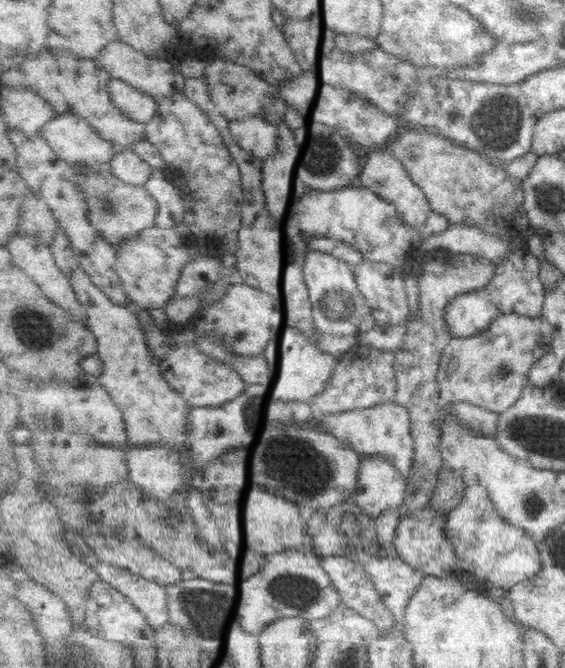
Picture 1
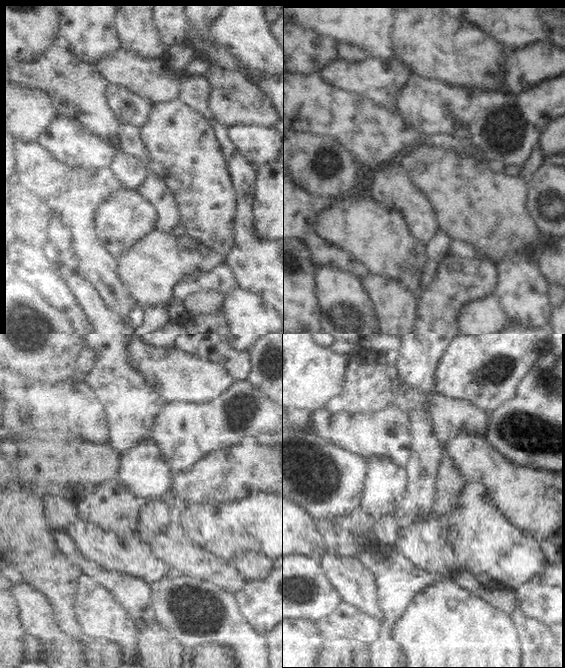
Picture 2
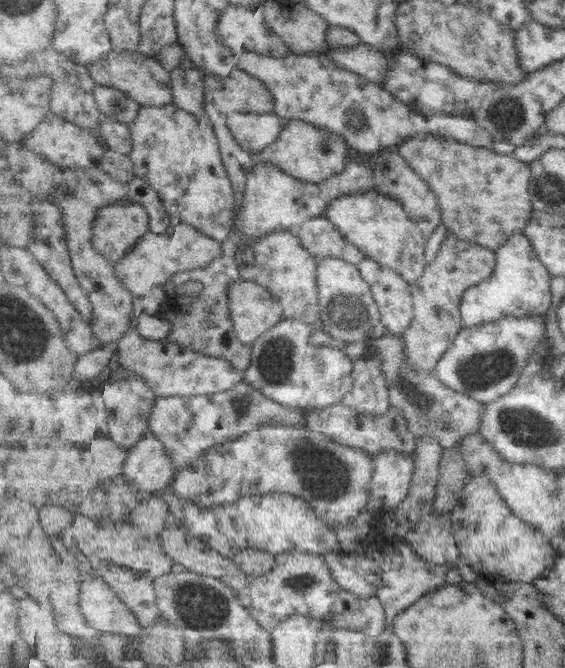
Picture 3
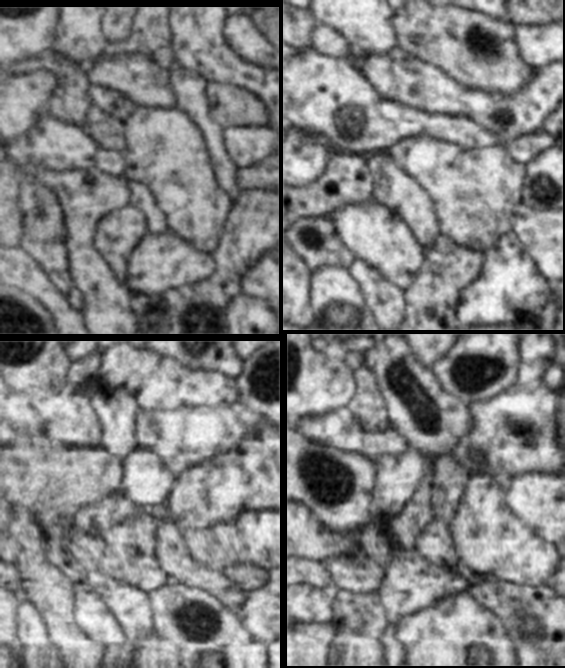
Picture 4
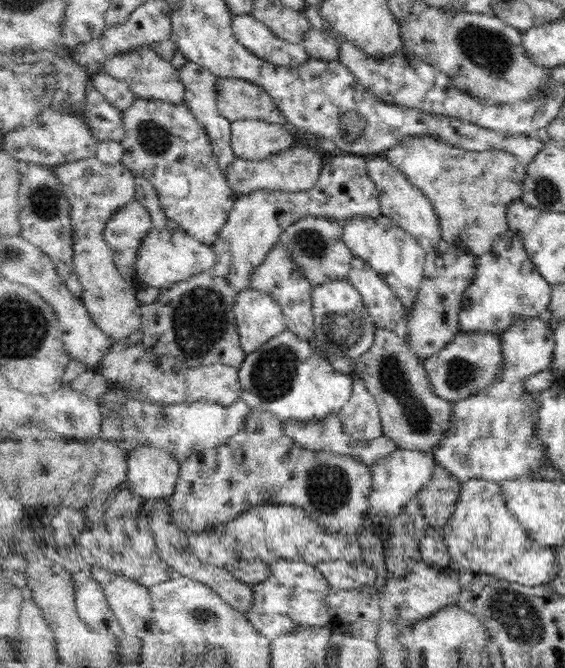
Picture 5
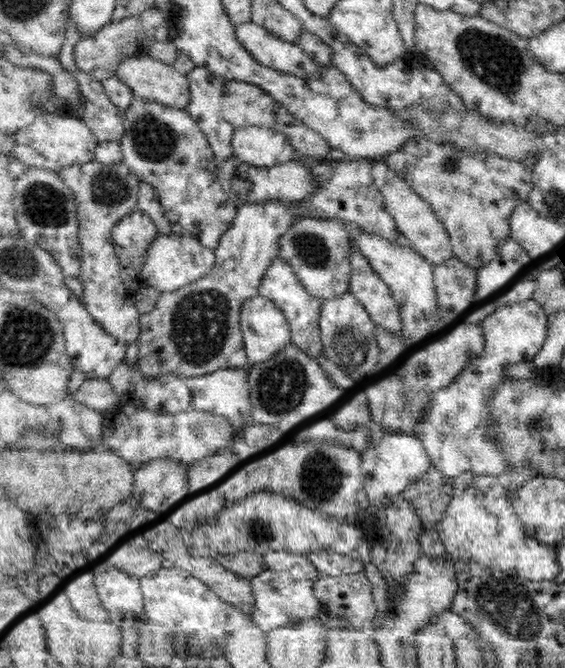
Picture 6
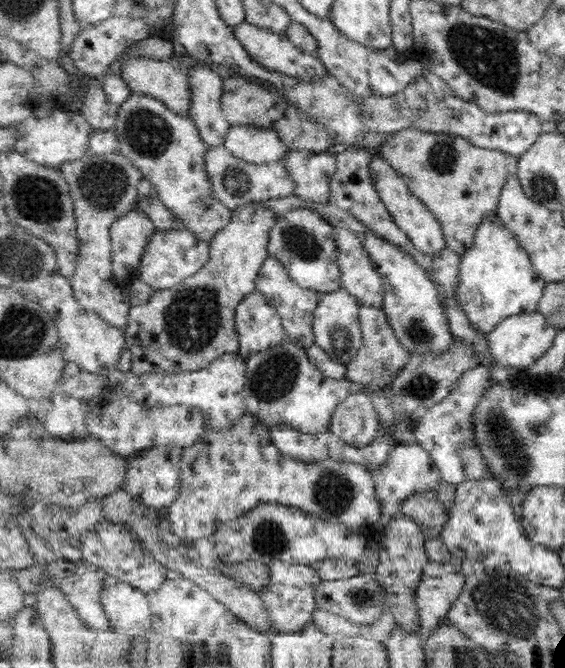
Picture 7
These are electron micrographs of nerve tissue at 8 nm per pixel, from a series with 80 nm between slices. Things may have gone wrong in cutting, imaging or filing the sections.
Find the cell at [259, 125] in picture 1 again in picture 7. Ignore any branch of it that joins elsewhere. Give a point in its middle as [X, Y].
[258, 146]

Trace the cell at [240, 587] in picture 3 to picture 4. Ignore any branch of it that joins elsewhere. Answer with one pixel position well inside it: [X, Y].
[173, 556]

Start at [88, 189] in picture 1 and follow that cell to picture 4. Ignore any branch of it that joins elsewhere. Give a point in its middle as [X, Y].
[120, 233]

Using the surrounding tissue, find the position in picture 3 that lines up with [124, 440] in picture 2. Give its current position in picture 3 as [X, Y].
[127, 435]

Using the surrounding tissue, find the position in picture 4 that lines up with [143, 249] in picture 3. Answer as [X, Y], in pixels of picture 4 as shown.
[141, 250]

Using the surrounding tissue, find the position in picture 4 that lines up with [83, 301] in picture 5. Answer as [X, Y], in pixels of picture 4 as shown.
[79, 308]

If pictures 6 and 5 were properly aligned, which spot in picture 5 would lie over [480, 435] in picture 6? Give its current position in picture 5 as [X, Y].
[485, 442]

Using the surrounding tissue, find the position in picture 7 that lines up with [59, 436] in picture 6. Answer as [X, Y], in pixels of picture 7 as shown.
[52, 426]

